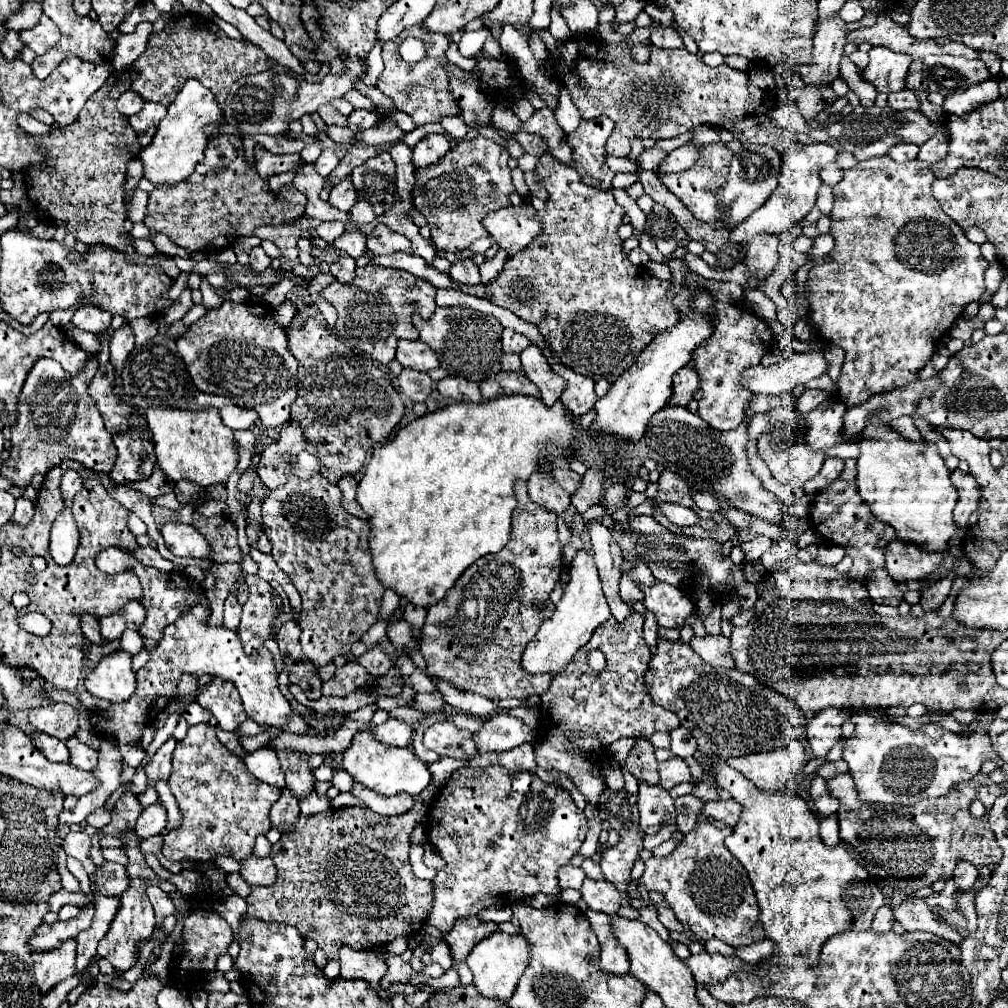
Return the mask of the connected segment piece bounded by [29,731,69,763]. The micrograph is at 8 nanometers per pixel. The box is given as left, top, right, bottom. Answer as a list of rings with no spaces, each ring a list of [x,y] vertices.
[[[35,731],[31,737],[31,743],[37,745],[37,749],[53,763],[67,763],[69,759],[69,751],[67,751],[67,745],[57,739],[57,737],[51,737],[51,735],[45,735],[45,733],[39,733]]]

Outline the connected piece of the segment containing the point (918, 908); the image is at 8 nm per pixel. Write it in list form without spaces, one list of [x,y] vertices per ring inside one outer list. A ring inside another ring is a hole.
[[[907,899],[901,905],[893,907],[893,915],[895,915],[895,921],[901,923],[907,931],[915,931],[915,929],[929,931],[929,933],[935,933],[939,937],[953,941],[955,945],[959,945],[963,939],[963,935],[957,933],[953,927],[941,925],[935,921],[935,913],[929,909],[925,899],[917,899],[917,901]]]

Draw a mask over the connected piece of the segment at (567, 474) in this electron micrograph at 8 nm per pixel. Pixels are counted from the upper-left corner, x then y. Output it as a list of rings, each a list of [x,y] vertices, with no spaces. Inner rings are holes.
[[[557,469],[555,471],[555,481],[565,489],[565,493],[573,495],[573,491],[577,491],[577,487],[581,485],[581,475],[577,475],[571,469]]]

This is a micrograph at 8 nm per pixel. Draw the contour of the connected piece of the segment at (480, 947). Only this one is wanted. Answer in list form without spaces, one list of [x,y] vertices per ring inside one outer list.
[[[495,931],[491,937],[481,939],[481,943],[477,943],[477,947],[473,947],[473,951],[467,957],[467,965],[473,973],[473,985],[485,997],[509,999],[525,967],[529,965],[529,955],[531,955],[531,943],[523,935],[509,935],[503,931]]]

